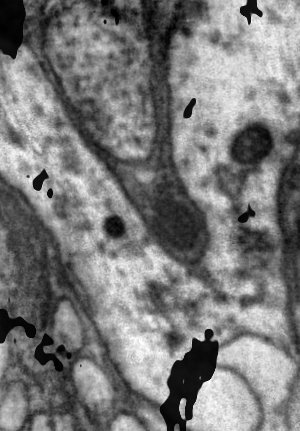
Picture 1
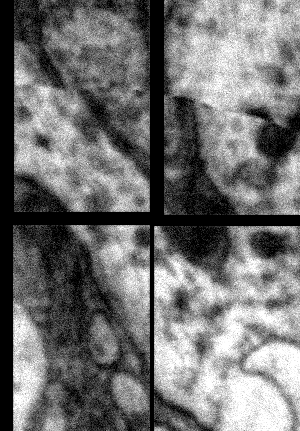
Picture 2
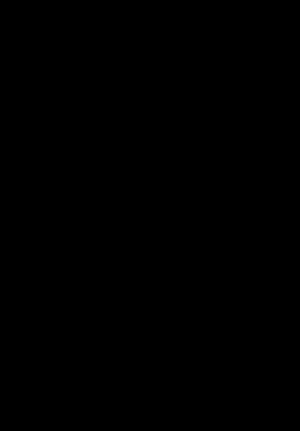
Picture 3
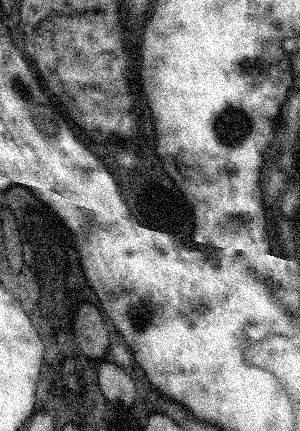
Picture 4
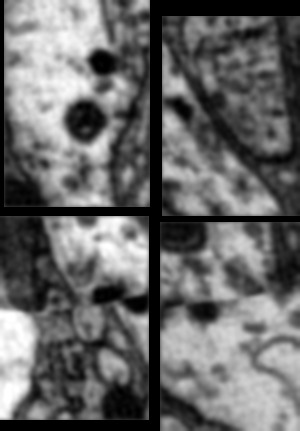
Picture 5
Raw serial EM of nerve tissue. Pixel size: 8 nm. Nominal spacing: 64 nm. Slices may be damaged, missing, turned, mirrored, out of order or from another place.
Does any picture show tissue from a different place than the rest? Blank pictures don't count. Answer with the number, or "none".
none

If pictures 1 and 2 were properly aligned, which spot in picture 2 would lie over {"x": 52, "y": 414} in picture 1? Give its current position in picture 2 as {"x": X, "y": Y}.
{"x": 93, "y": 428}

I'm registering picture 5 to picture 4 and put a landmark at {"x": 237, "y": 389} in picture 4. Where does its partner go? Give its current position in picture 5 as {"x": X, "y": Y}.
{"x": 246, "y": 391}

